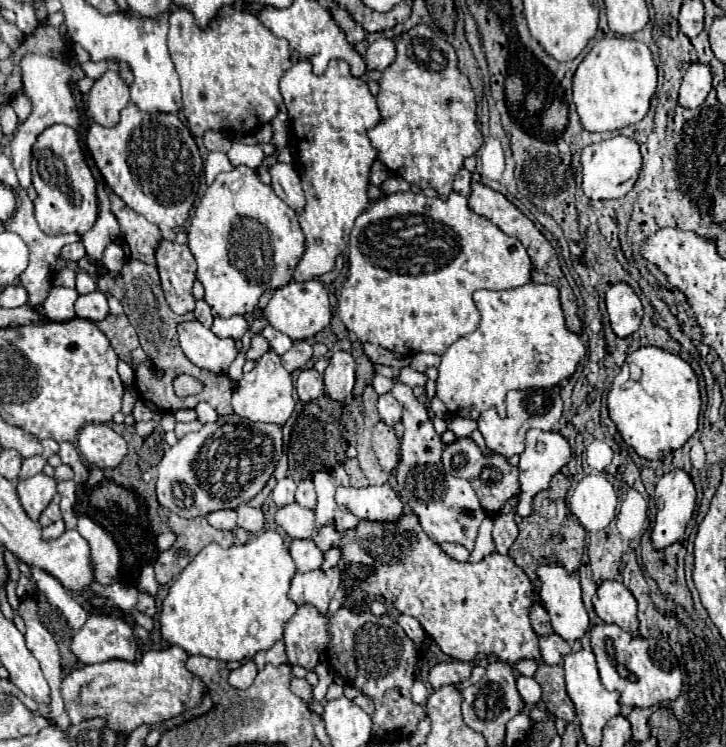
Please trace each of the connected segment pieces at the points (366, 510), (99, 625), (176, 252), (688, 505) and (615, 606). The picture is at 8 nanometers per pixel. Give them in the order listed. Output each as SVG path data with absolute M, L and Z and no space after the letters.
M390 482L382 486L368 486L368 488L338 488L336 502L348 506L356 518L364 520L380 520L390 522L400 518L402 502Z
M92 614L72 638L72 652L82 664L106 660L132 662L136 640L130 624L118 614Z
M160 240L156 248L156 266L164 288L164 298L174 314L186 314L194 310L192 284L196 280L196 260L188 246L178 242Z
M684 470L664 474L654 490L656 520L650 534L652 548L664 550L684 536L696 506L696 490Z
M602 582L596 594L592 596L592 604L602 622L616 624L632 636L638 636L636 600L622 582Z

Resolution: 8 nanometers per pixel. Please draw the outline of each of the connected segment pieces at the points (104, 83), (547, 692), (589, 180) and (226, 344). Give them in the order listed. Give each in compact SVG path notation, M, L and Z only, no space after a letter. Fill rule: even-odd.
M112 70L102 74L88 94L88 112L100 126L116 126L120 110L128 104L128 84Z
M540 664L534 678L542 688L542 702L546 712L556 718L562 718L564 722L572 722L576 718L576 712L574 712L572 700L566 694L564 668Z
M612 136L608 140L590 144L582 150L582 190L590 200L610 200L610 198L622 198L626 196L642 166L642 156L640 156L640 146L636 140L628 136Z
M198 320L182 322L178 326L178 336L186 358L190 358L190 362L194 362L198 368L210 370L214 374L226 374L238 356L232 338L218 338Z

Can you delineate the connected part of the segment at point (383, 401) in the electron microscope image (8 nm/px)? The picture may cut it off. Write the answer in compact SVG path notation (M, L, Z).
M384 394L378 400L378 414L380 420L388 426L394 426L396 422L400 422L400 414L402 414L402 406L396 402L396 398L392 398L392 394Z

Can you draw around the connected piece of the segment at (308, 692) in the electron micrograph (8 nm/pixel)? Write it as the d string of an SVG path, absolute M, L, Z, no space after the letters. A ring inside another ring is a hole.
M292 678L292 682L290 682L290 690L298 696L298 698L302 698L302 702L306 704L306 706L310 706L310 700L312 700L312 686L304 680L304 678Z

